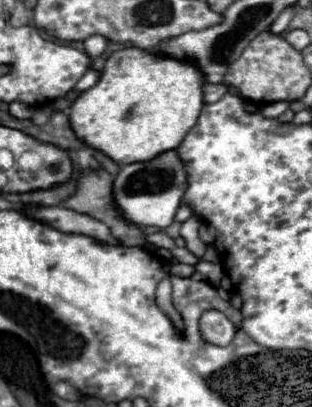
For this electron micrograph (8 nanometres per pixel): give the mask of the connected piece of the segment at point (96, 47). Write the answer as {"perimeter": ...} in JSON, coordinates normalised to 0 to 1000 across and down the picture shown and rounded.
{"perimeter":[[[298,86],[298,91],[279,91],[279,96],[266,101],[266,111],[272,111],[272,130],[279,130],[292,145],[311,145],[311,140],[324,140],[324,135],[337,130],[337,120],[343,120],[343,96],[324,91],[324,86]]]}

